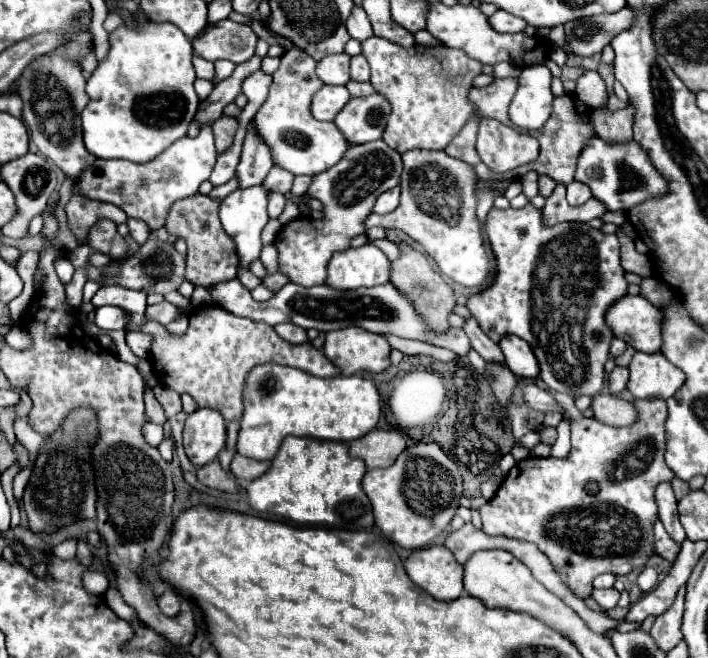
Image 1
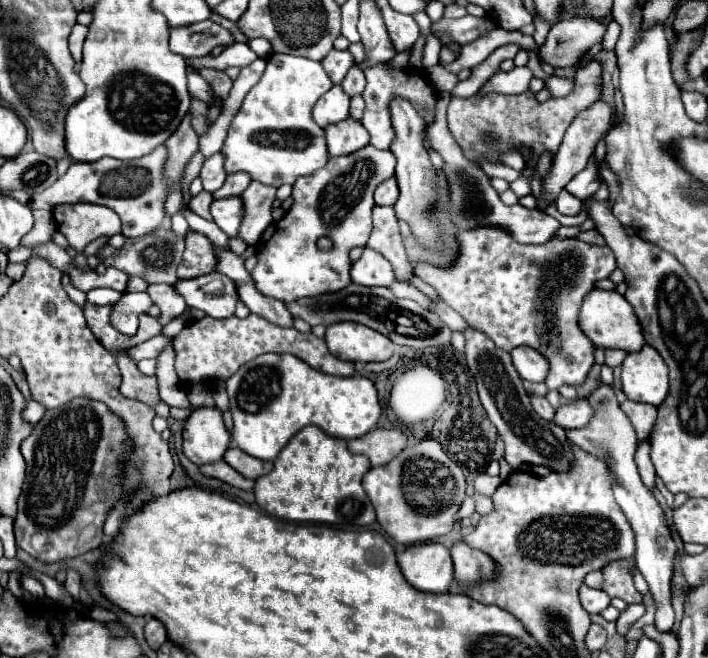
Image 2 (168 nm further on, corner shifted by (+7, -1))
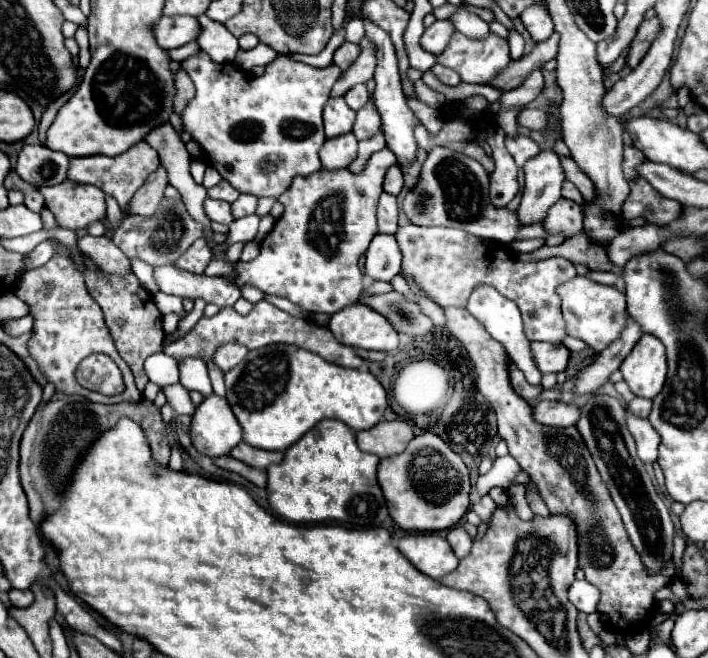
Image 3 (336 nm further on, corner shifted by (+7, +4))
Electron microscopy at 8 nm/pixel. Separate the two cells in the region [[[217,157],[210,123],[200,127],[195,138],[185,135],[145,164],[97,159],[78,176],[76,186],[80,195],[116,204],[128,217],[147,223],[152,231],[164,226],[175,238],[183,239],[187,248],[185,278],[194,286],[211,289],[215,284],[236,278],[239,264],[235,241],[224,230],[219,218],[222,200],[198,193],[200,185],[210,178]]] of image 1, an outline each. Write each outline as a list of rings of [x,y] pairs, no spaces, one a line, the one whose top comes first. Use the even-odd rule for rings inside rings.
[[[212,123],[200,127],[195,138],[184,136],[170,148],[145,164],[123,159],[97,159],[81,176],[77,188],[80,195],[100,202],[116,204],[128,217],[143,220],[152,231],[164,226],[168,209],[175,201],[198,193],[200,185],[210,178],[217,161]]]
[[[195,193],[175,201],[168,209],[164,227],[175,238],[186,242],[185,278],[194,286],[211,289],[215,284],[236,278],[239,256],[235,241],[224,230],[219,218],[221,201],[206,194]]]

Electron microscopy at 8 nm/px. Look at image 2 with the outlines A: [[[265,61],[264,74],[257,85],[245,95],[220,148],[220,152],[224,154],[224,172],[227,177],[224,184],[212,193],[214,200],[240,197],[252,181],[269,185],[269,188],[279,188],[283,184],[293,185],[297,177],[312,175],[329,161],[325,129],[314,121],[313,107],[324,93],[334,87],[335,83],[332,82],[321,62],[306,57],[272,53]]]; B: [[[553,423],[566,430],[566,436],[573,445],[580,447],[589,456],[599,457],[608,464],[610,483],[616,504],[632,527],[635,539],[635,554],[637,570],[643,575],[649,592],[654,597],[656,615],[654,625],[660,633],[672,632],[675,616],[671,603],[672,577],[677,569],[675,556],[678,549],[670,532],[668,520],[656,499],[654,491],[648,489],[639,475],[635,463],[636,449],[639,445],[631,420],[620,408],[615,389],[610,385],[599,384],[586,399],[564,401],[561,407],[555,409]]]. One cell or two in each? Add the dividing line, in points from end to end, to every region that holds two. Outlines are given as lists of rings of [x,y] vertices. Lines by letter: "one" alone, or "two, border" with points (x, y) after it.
A: two, border (227, 175), (240, 171), (252, 180)
B: two, border (587, 399), (592, 412), (590, 419), (582, 426), (566, 430)

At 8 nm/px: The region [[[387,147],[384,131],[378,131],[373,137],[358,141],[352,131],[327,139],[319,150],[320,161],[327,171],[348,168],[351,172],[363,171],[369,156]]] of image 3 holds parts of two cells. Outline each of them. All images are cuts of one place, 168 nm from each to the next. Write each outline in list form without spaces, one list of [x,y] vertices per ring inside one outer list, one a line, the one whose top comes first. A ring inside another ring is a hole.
[[[383,130],[378,131],[373,137],[359,141],[358,157],[356,157],[356,160],[353,160],[352,164],[347,168],[355,173],[363,171],[369,156],[371,156],[373,152],[383,150],[384,147],[387,147],[387,142]]]
[[[352,131],[327,139],[319,150],[320,161],[327,171],[346,168],[358,157],[359,141]]]

